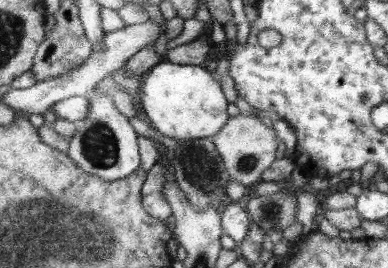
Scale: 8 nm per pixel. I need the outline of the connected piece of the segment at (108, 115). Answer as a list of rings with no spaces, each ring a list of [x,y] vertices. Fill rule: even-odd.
[[[91,94],[89,115],[76,121],[76,132],[69,141],[66,154],[86,173],[93,174],[105,181],[120,181],[129,177],[139,167],[138,134],[118,110],[117,97],[109,94]]]

